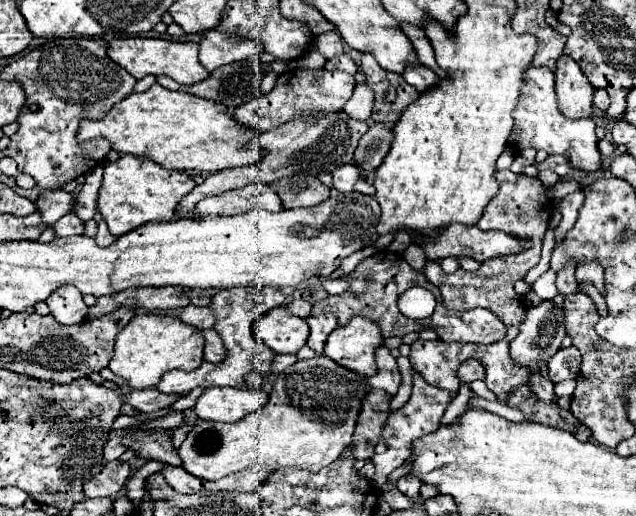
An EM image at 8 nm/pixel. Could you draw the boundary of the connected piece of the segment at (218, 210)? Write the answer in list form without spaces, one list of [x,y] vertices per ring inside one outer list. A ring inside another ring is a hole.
[[[251,184],[239,190],[231,190],[229,194],[205,198],[197,204],[193,218],[199,216],[235,216],[253,210],[255,206],[279,212],[283,210],[283,204],[279,202],[279,194],[275,194],[271,184]]]

